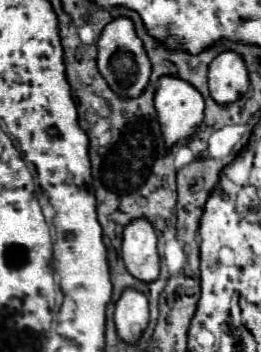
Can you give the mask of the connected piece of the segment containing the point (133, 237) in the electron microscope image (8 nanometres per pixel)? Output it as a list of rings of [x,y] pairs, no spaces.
[[[133,219],[123,229],[123,261],[129,273],[141,281],[159,277],[159,253],[155,229],[147,219]]]

